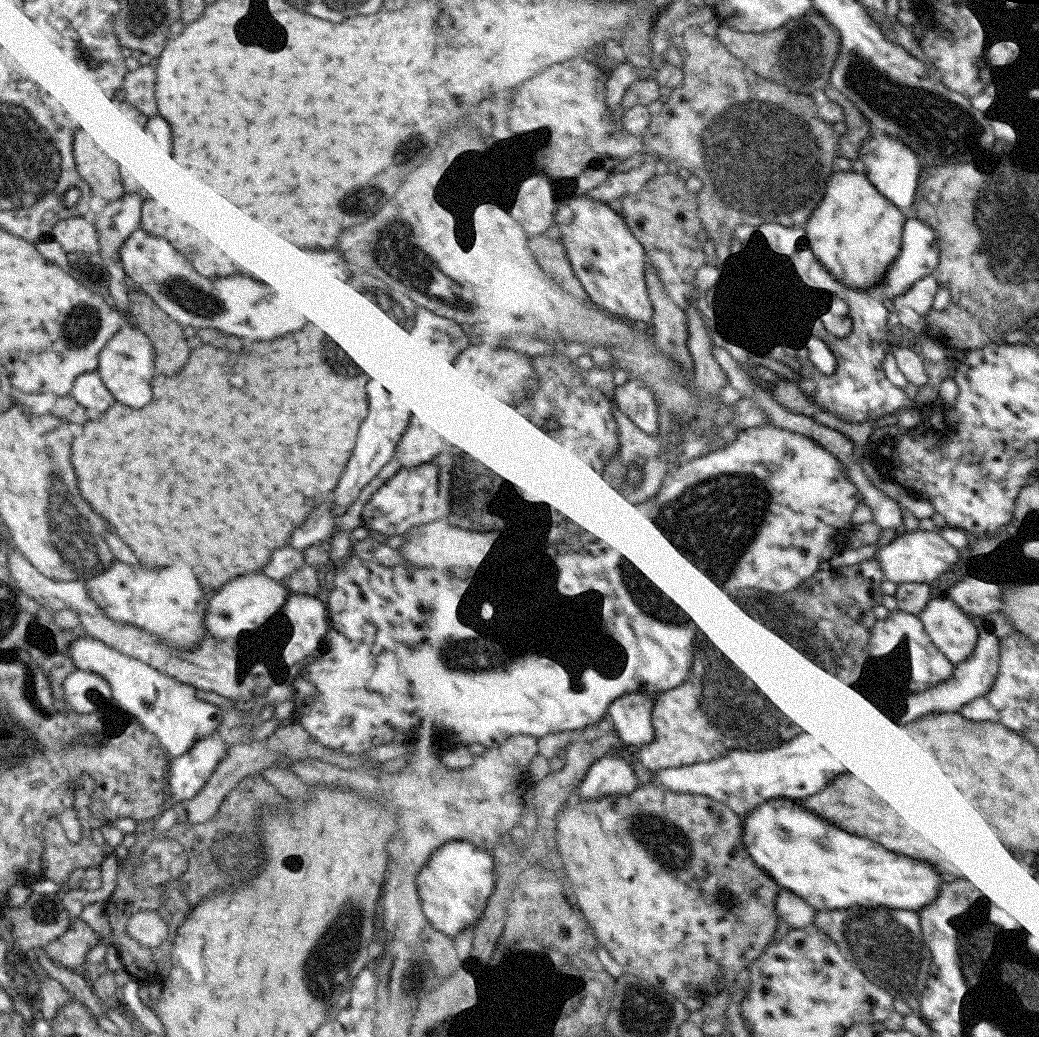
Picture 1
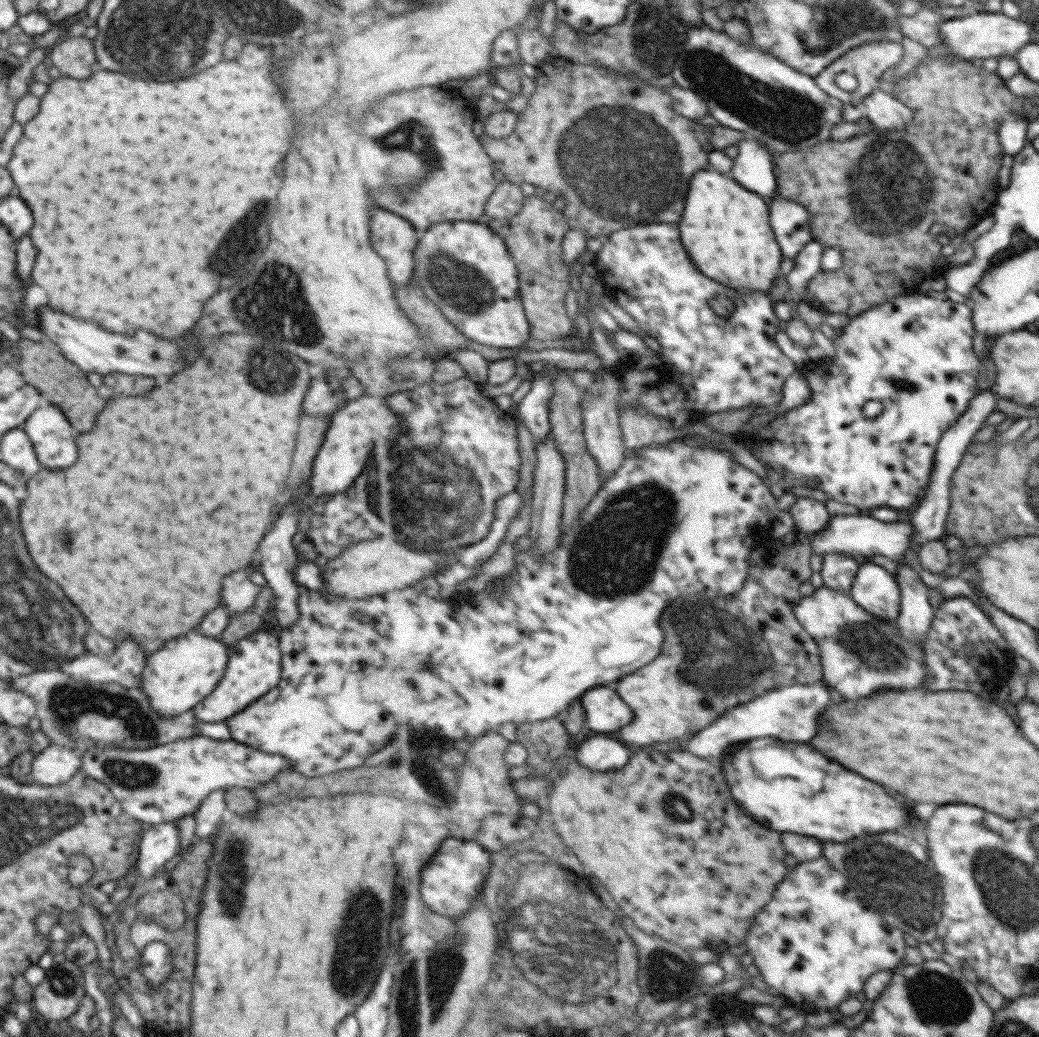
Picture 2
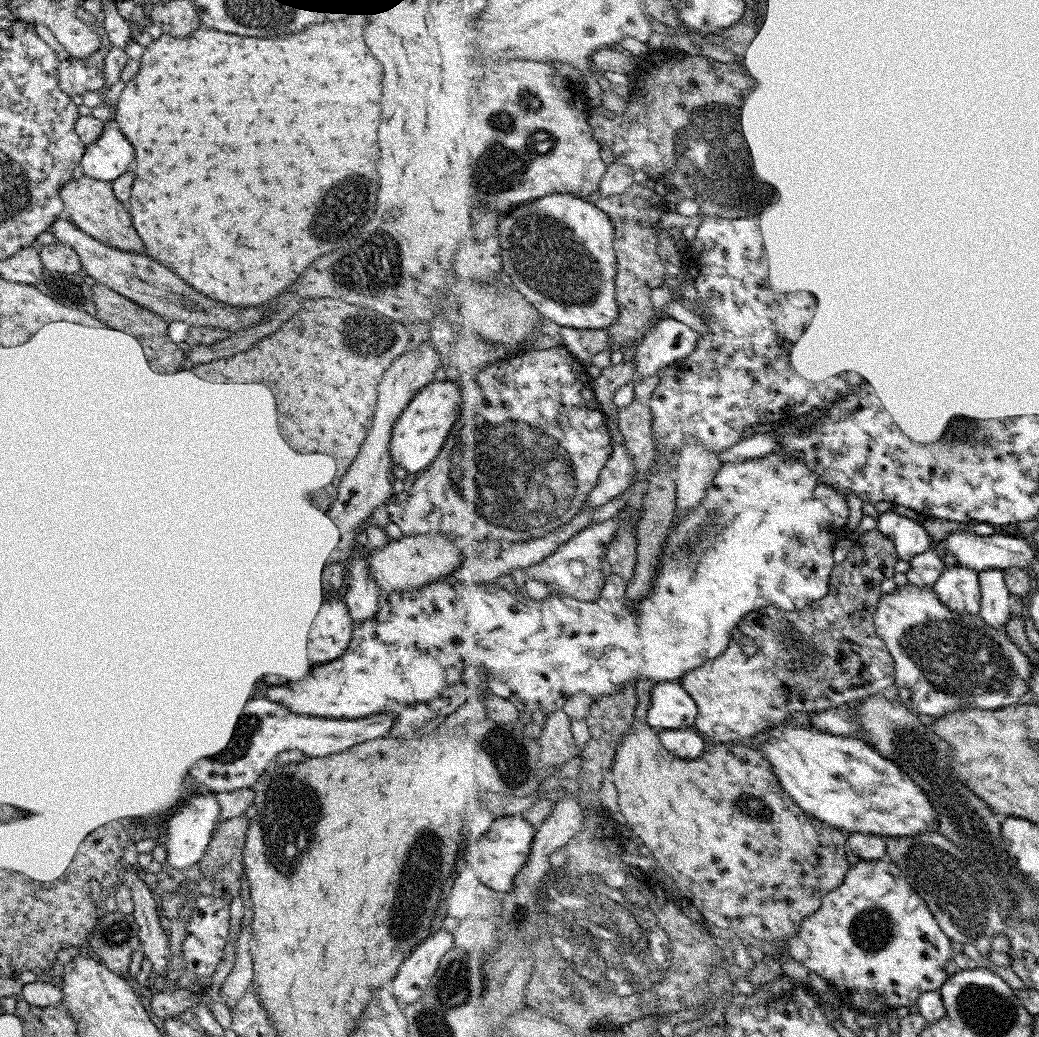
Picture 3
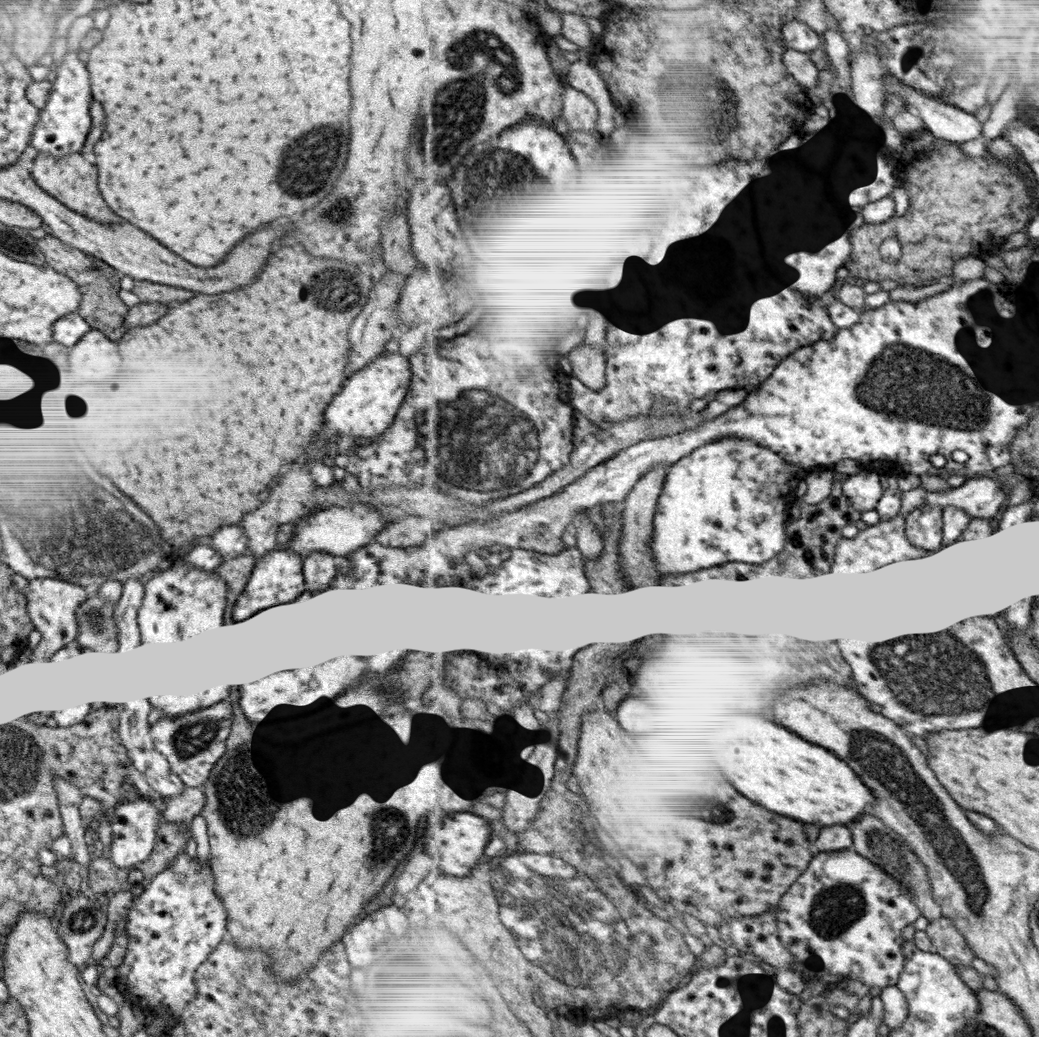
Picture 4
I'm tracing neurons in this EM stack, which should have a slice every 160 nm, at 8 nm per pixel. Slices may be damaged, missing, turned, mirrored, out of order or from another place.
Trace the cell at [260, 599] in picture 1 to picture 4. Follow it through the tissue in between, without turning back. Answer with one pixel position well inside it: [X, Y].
[183, 616]

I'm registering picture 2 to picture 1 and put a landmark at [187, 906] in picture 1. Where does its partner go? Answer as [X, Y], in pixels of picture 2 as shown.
[198, 954]

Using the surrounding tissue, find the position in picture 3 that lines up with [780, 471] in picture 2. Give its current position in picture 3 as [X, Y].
[866, 474]

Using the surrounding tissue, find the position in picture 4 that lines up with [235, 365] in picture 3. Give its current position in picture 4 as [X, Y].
[198, 321]

